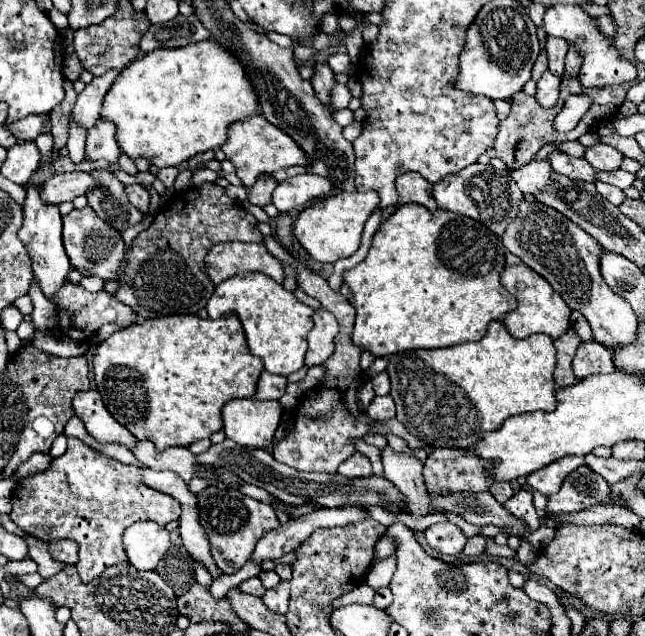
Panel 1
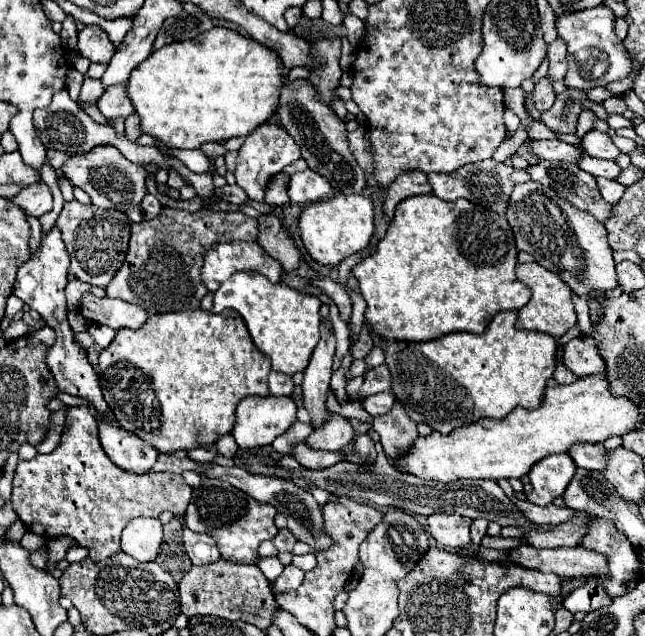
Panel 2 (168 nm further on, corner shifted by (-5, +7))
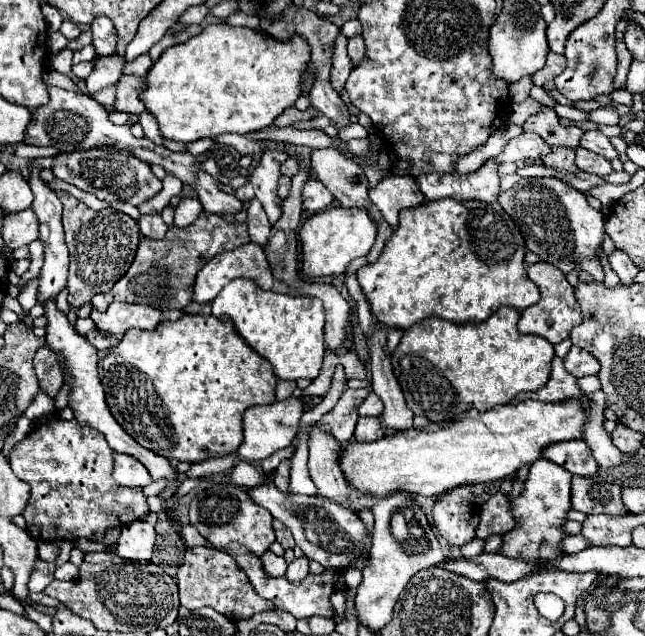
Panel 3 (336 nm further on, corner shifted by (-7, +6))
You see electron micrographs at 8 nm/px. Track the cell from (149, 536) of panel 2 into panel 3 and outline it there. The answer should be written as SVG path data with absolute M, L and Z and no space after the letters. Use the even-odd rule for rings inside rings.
M134 521L126 525L118 537L116 555L130 561L148 561L156 543L156 529L148 521Z

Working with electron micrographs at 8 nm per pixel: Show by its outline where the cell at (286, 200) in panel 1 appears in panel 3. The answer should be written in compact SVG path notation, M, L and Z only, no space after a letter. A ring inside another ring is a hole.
M310 177L310 181L306 181L306 185L302 187L302 205L310 213L330 207L332 201L334 201L332 193L316 177Z

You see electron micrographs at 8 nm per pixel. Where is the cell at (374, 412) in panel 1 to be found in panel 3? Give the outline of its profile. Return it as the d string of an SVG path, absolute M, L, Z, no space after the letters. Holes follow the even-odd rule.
M370 393L370 395L364 399L364 403L360 405L360 415L362 415L362 417L380 417L380 415L382 415L382 409L384 409L382 399L380 399L376 393Z

